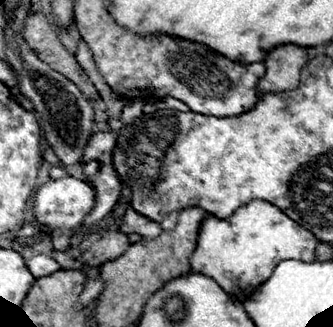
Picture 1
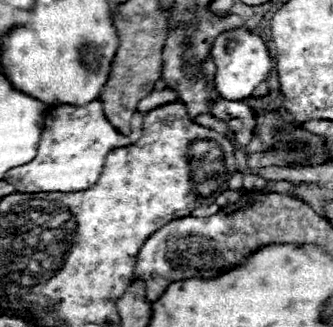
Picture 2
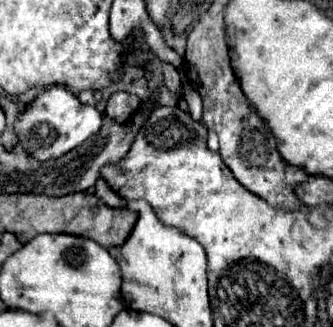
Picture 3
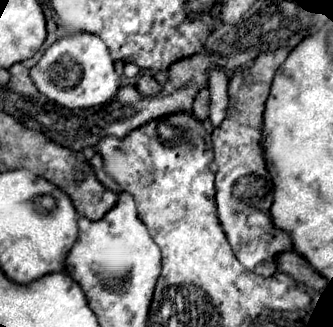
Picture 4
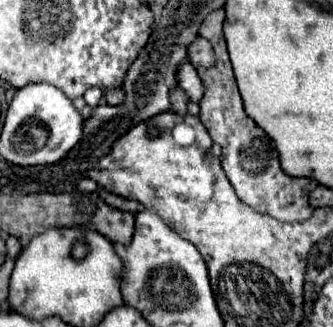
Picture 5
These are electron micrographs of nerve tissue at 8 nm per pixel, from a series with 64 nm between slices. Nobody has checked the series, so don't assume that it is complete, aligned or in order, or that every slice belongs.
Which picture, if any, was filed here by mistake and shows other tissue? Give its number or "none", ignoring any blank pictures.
none

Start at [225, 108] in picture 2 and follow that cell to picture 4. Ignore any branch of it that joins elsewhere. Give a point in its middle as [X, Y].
[147, 84]

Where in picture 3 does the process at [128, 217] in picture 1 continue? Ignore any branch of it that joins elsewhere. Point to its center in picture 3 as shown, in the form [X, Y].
[103, 191]

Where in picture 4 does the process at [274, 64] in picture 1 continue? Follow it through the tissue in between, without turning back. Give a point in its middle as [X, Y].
[291, 264]

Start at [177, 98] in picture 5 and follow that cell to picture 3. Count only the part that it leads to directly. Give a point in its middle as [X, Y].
[171, 78]

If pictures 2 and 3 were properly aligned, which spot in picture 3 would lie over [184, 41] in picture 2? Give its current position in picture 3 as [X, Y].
[50, 180]

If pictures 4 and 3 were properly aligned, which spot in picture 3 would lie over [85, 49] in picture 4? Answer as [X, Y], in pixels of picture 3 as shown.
[43, 104]

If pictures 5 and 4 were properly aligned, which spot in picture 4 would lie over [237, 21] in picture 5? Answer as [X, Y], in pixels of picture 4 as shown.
[291, 71]

